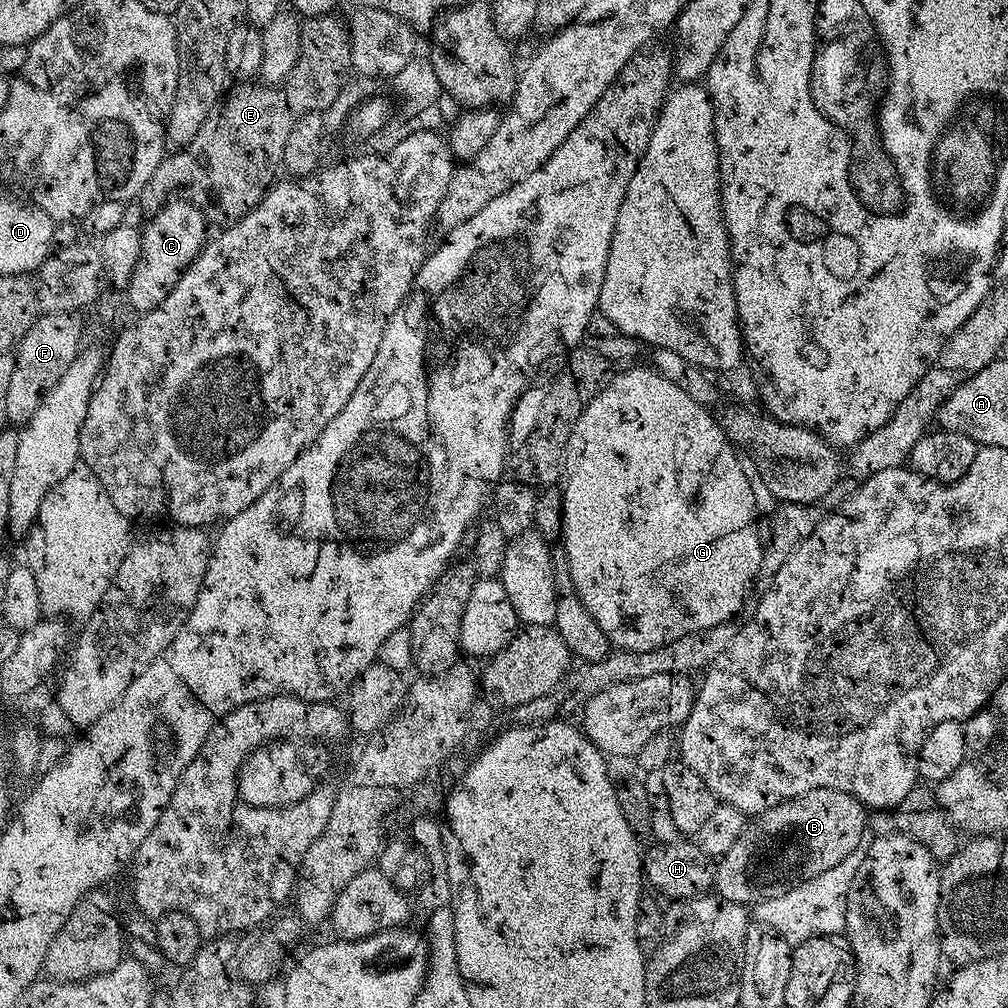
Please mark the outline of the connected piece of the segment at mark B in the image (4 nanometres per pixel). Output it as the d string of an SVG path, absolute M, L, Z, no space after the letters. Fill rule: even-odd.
M829 788L806 790L806 794L798 794L778 806L770 806L770 810L751 817L738 842L734 842L734 846L730 846L730 850L726 850L726 854L719 857L715 867L715 895L721 900L748 906L753 902L778 898L778 894L786 894L786 890L810 878L818 878L818 874L830 870L830 866L838 866L838 862L842 862L846 854L865 843L864 827L868 824L868 816L869 809L865 808L856 795Z

